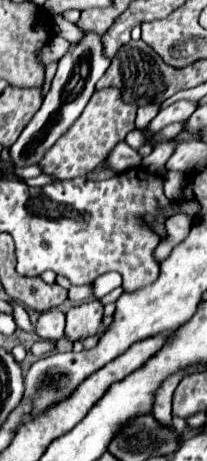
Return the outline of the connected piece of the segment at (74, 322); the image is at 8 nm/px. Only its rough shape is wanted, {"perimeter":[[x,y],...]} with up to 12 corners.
{"perimeter":[[88,300],[66,312],[64,338],[100,336],[104,306]]}

